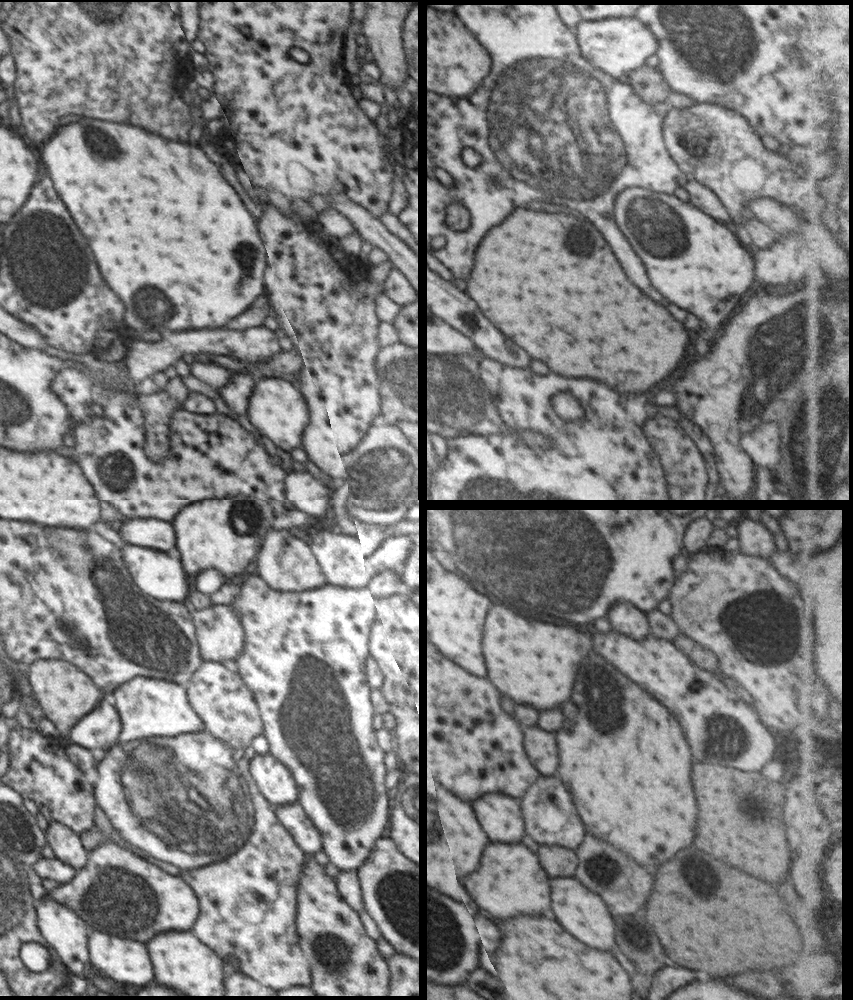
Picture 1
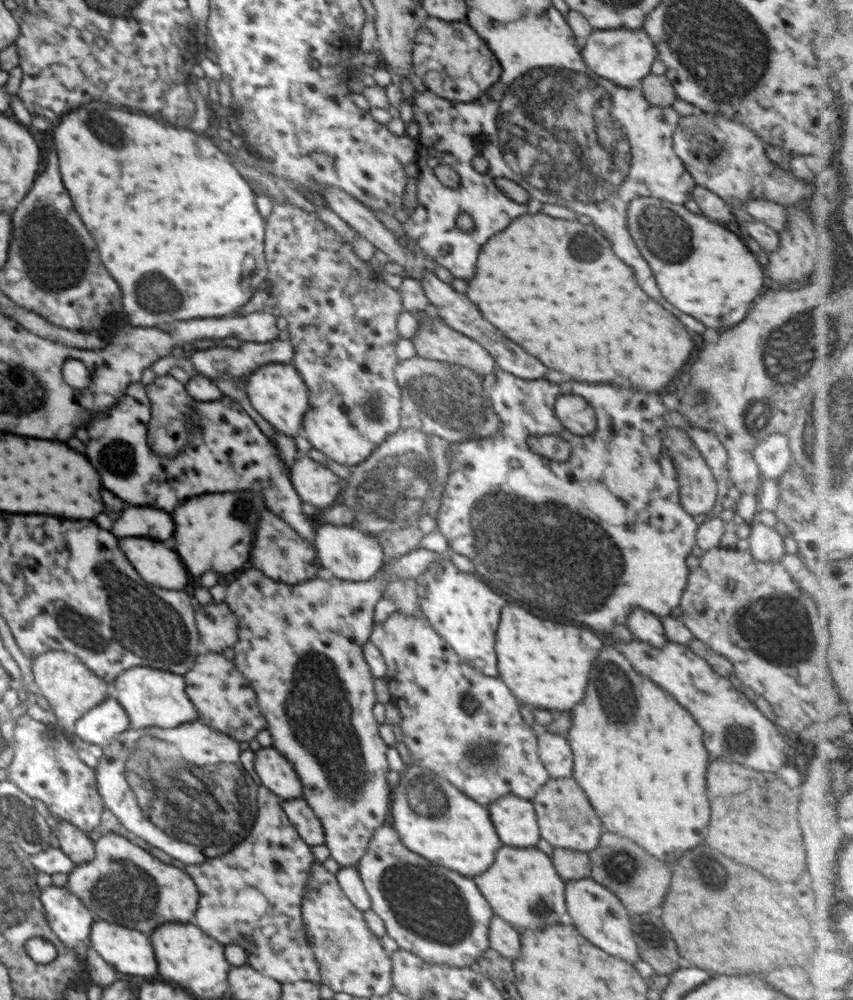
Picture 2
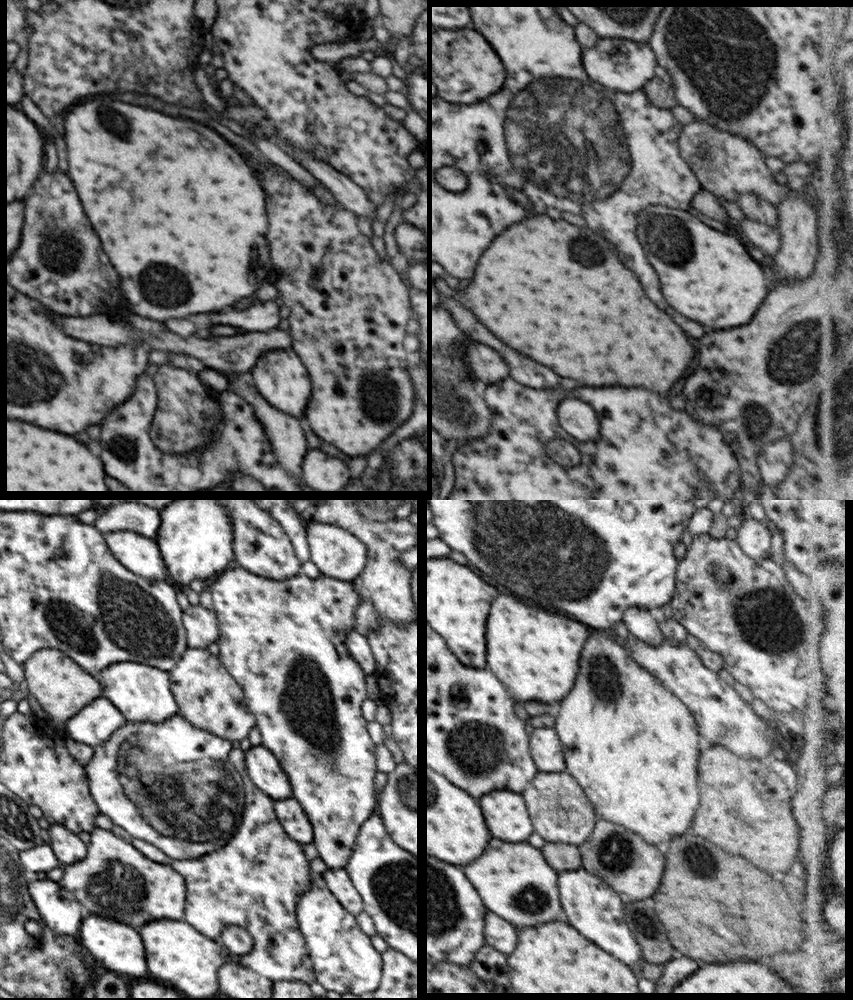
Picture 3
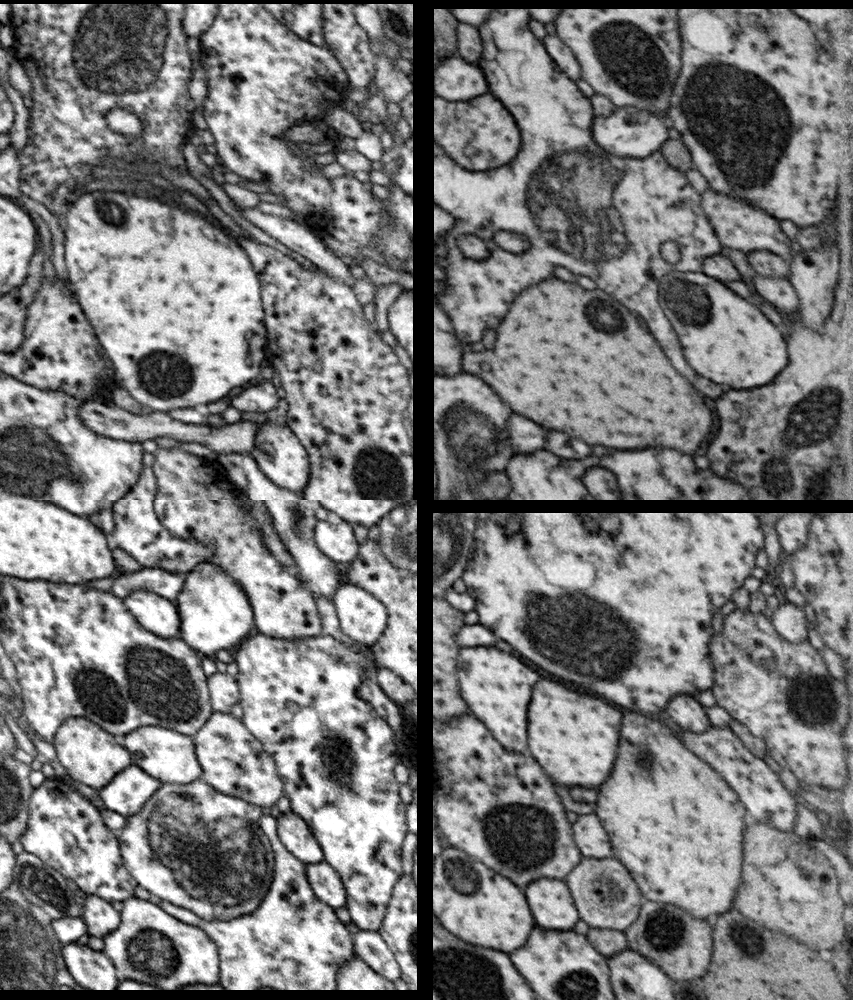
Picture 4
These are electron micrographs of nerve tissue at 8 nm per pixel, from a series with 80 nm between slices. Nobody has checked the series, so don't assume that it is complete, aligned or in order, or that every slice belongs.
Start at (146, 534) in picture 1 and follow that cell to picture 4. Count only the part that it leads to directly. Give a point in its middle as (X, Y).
(169, 585)

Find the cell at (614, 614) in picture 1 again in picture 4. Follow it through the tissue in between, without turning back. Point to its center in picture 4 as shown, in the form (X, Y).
(686, 711)

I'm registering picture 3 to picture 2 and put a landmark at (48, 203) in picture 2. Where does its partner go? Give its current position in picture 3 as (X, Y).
(55, 193)

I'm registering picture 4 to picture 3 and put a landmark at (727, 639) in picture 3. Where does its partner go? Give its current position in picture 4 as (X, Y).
(769, 721)

